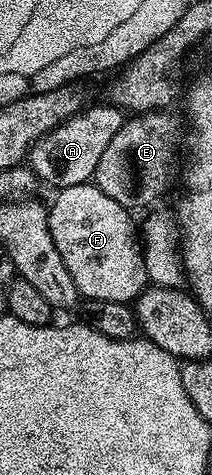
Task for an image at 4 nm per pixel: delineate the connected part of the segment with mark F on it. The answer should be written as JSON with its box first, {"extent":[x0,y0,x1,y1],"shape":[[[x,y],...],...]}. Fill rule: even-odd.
{"extent":[48,182,150,304],"shape":[[[92,182],[59,189],[55,195],[56,201],[48,208],[50,238],[54,238],[54,246],[58,246],[58,254],[62,254],[62,262],[66,262],[66,270],[70,270],[70,278],[74,278],[74,286],[81,297],[123,304],[135,301],[150,281],[146,274],[142,240],[137,225],[136,228],[132,225],[133,213],[114,202],[110,194],[102,194]]]}

